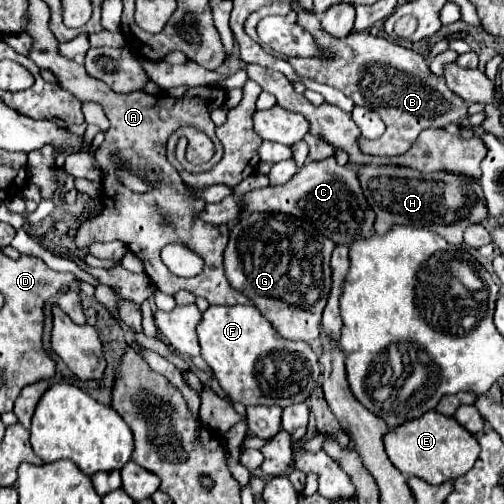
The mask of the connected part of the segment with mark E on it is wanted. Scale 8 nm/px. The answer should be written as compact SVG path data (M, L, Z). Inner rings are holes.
M429 410L421 418L407 420L405 424L401 424L397 428L389 428L387 434L383 436L383 442L385 442L387 456L395 464L395 468L399 468L407 476L423 478L429 484L443 484L445 480L453 480L453 478L459 478L459 476L467 474L467 470L473 468L473 464L479 456L479 442L475 440L475 436L469 434L455 418L445 418L437 410Z

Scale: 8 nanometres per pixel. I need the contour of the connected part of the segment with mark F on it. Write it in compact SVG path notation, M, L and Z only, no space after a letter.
M209 306L197 326L197 336L201 346L201 358L209 364L221 388L233 402L241 402L245 406L265 404L285 408L297 402L305 402L317 386L321 370L313 348L307 342L291 342L281 338L271 322L265 320L255 306Z

